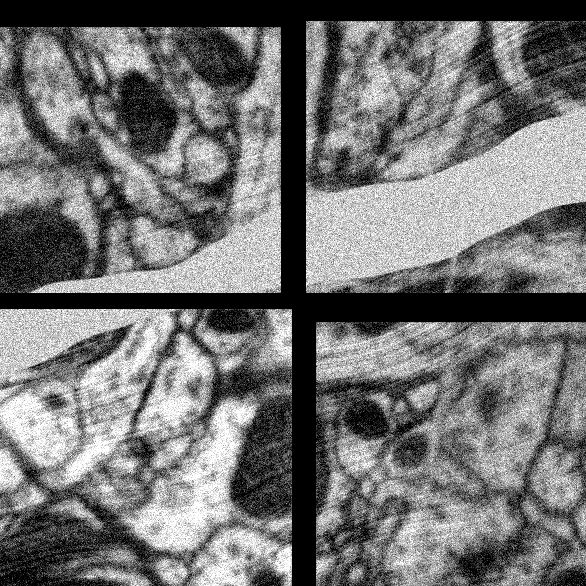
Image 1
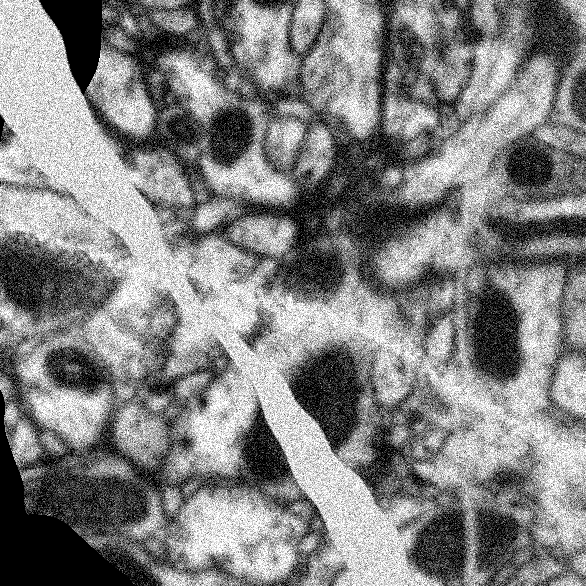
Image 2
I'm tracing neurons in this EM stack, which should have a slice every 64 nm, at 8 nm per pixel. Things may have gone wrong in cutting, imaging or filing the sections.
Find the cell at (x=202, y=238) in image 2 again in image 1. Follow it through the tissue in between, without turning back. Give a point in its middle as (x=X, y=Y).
(x=155, y=245)

